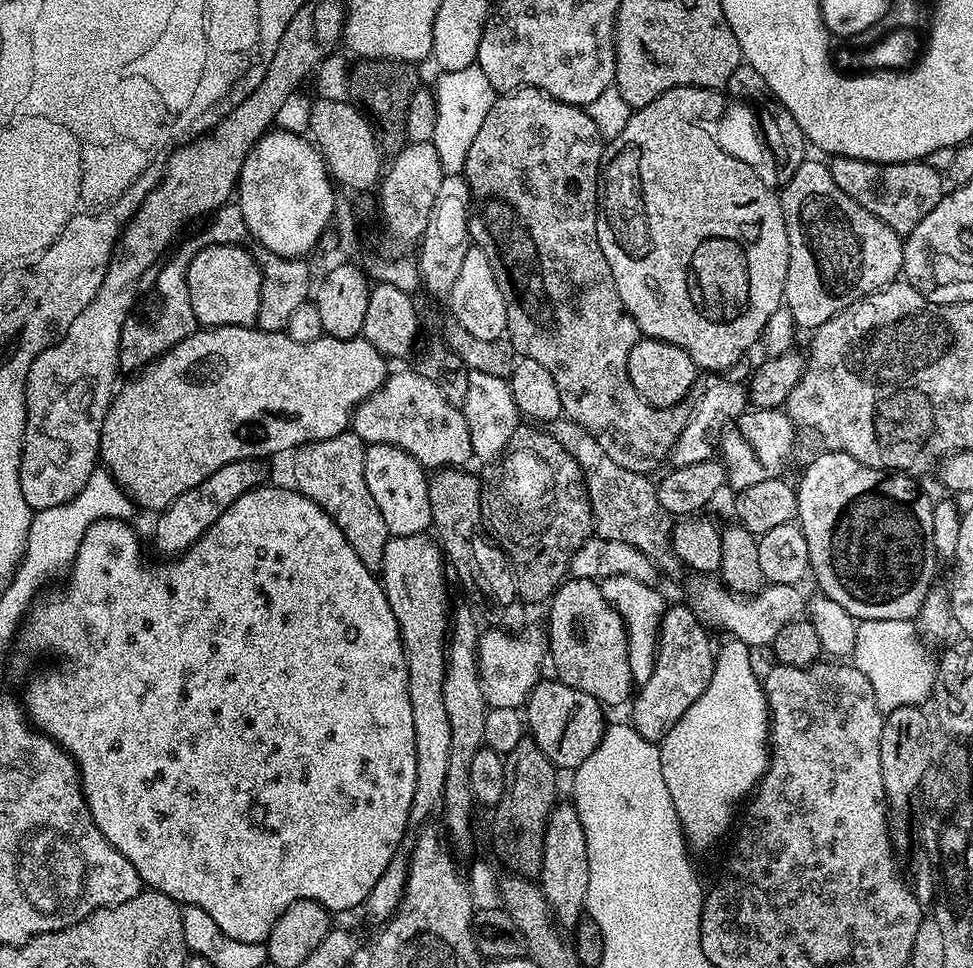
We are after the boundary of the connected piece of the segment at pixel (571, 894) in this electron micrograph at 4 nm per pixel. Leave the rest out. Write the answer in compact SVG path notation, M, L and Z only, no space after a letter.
M565 802L552 809L546 838L544 839L544 853L542 854L542 870L538 883L552 908L561 929L575 929L586 909L586 882L590 882L590 866L588 865L588 851L586 850L586 834L582 822L578 818L578 810L571 803Z

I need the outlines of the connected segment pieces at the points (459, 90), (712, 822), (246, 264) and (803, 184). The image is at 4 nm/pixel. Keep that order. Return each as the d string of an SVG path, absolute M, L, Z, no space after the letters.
M479 66L441 71L439 75L440 81L434 84L438 122L434 126L430 142L438 150L445 176L458 176L463 173L470 142L474 142L478 130L482 127L482 121L486 119L486 114L490 114L490 106L495 102L498 93L490 86L490 78L482 74Z
M728 638L721 648L719 645L715 649L714 655L716 661L708 689L658 744L662 778L666 778L666 790L674 798L684 839L692 850L714 843L728 827L733 827L736 803L759 785L770 759L768 695L748 657L748 645Z
M207 244L200 248L184 272L186 291L197 323L203 327L251 327L259 319L263 292L259 261L239 244Z
M809 158L783 185L784 192L779 193L780 205L784 211L786 234L788 235L788 273L784 287L784 304L793 316L797 329L814 330L822 326L834 314L846 310L866 294L885 288L901 275L904 267L904 240L897 232L890 230L870 210L858 206L846 190L834 182L828 164L825 161Z

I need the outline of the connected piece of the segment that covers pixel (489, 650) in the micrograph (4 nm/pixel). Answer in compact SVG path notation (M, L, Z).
M489 627L481 635L480 645L476 651L476 661L480 671L480 685L489 709L510 707L519 709L527 705L528 695L542 679L544 664L546 668L546 636L543 631L529 627L519 634L511 631Z

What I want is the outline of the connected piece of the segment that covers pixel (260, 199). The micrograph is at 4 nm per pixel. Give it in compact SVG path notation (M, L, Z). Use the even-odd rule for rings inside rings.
M300 95L286 98L275 121L285 130L269 131L256 141L255 147L244 159L237 180L236 203L242 210L247 233L261 247L266 245L266 238L262 234L272 236L272 230L306 230L302 224L306 224L304 220L308 220L308 216L326 216L328 223L334 218L336 188L324 157L309 139L304 140L292 133L308 132L313 101ZM292 220L300 220L300 228L298 222L294 226Z

